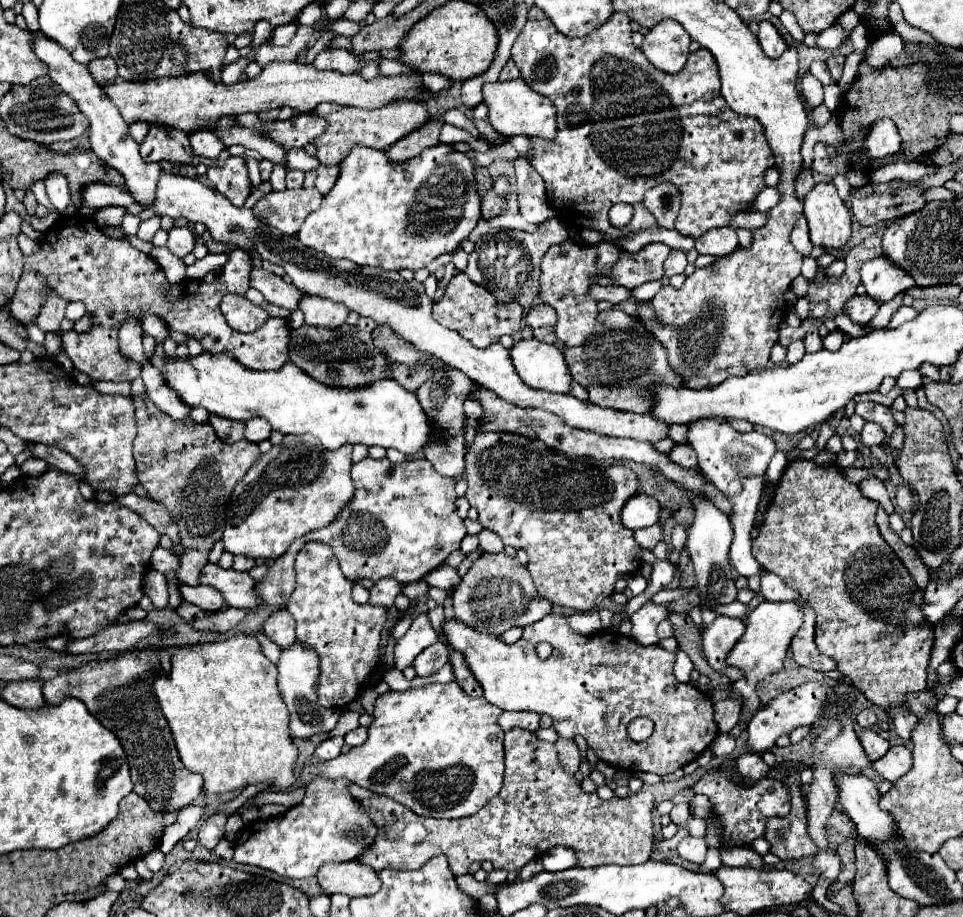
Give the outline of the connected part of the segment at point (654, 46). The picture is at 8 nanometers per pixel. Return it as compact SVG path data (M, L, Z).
M661 21L641 45L645 57L665 73L679 73L689 57L689 33L677 21Z

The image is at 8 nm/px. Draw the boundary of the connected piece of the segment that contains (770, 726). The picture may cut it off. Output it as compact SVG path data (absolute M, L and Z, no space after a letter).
M803 683L799 687L793 687L787 693L781 693L769 705L761 707L755 713L755 717L751 717L749 727L747 727L747 731L749 731L749 739L747 739L749 753L755 751L757 755L763 755L765 751L769 751L775 745L777 737L781 737L783 733L791 733L795 727L801 727L801 725L813 725L821 717L823 701L825 701L829 691L831 691L831 687L827 683Z

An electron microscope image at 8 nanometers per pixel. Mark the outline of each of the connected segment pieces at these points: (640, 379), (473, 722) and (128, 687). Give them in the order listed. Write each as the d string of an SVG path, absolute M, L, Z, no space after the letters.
M619 309L601 311L591 337L579 347L563 347L569 371L573 379L589 391L591 403L599 407L649 413L653 395L637 397L635 391L655 391L657 387L669 385L675 389L685 387L683 377L679 377L667 363L667 349L643 327L637 317L631 317Z
M455 681L431 683L407 691L389 691L375 703L375 717L369 727L369 737L363 745L325 763L311 763L301 773L301 785L309 785L317 775L325 779L347 777L355 785L365 787L377 795L395 799L407 805L421 817L461 819L475 815L503 785L503 729L497 723L501 709L491 705L485 697L467 695Z
M141 649L139 655L123 653L113 661L97 661L97 665L83 665L75 671L61 673L43 683L47 705L59 705L67 697L81 699L89 713L101 721L121 741L131 767L133 791L139 793L155 811L179 811L197 799L203 789L203 777L183 767L171 729L161 713L159 701L153 693L155 675L161 675L161 661L151 649Z

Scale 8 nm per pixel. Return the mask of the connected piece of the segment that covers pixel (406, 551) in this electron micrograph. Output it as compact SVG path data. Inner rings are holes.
M363 459L353 465L351 471L353 483L355 483L355 499L341 511L339 519L335 523L315 529L299 539L295 539L285 555L273 561L267 577L259 583L259 591L263 591L265 605L285 605L291 593L295 591L295 557L301 551L301 547L309 541L323 541L335 549L335 555L339 559L341 571L351 581L359 579L371 579L377 583L383 577L393 577L401 585L421 581L427 573L437 569L445 563L445 559L461 547L461 541L467 535L467 529L463 525L463 519L455 513L455 479L439 475L427 459L417 461L403 461L403 463L391 463L389 459Z

